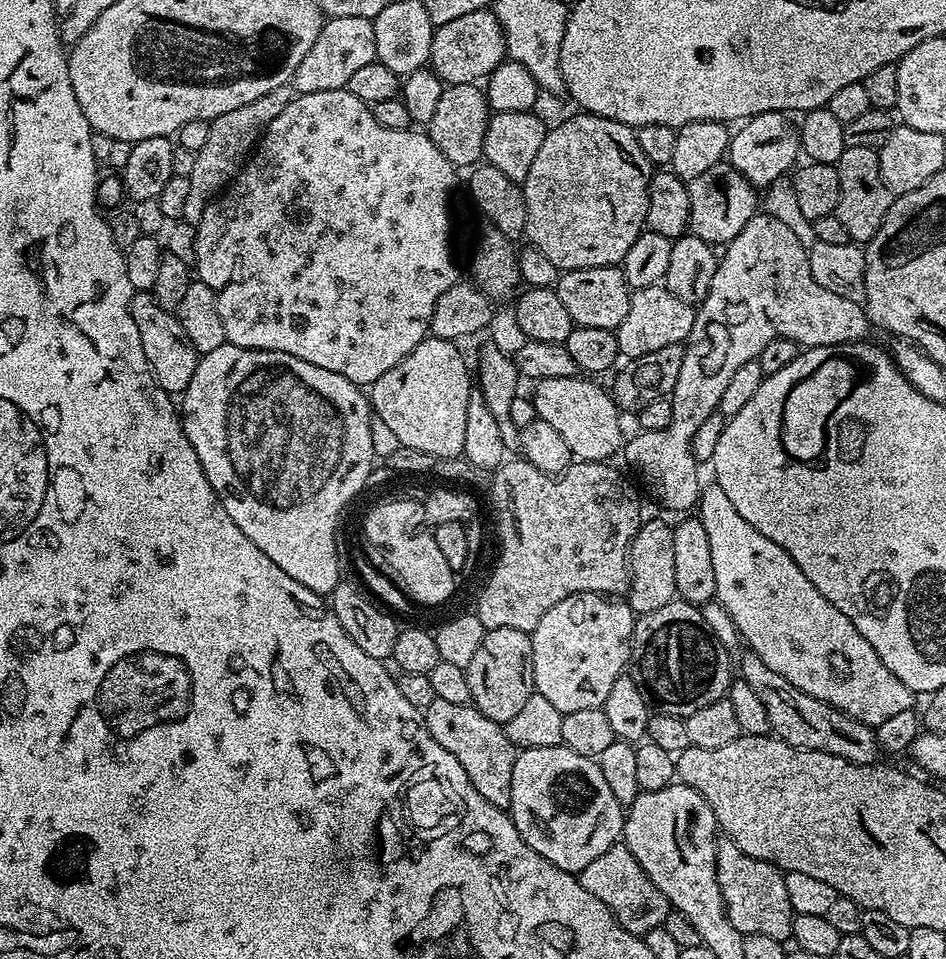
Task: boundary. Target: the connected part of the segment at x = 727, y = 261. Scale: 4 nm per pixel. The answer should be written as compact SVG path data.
M757 214L750 218L750 222L746 222L746 226L742 226L742 230L737 234L731 242L723 249L722 255L719 257L716 265L716 273L714 274L714 282L710 282L710 294L706 294L706 298L696 308L696 317L694 318L694 326L690 330L687 341L684 344L684 353L682 354L682 367L678 370L678 382L674 382L674 390L670 393L672 401L672 413L670 414L670 426L666 426L662 430L654 430L653 432L641 431L640 436L636 436L632 441L625 443L622 448L622 457L644 479L646 487L652 491L652 496L664 508L669 508L672 512L684 512L680 514L688 514L688 512L697 507L700 503L700 493L702 491L702 483L700 484L700 476L696 473L696 456L692 453L692 443L696 440L696 435L704 428L704 423L711 418L719 409L722 393L726 390L726 386L730 383L730 378L734 378L734 370L738 370L738 366L742 366L746 362L757 359L762 354L768 342L774 339L790 339L799 346L804 348L817 348L818 346L830 346L831 344L850 344L853 340L864 340L867 337L868 328L870 329L870 321L868 313L863 307L854 302L850 302L850 298L841 298L838 294L826 290L822 286L818 286L818 282L814 282L814 278L810 274L810 262L808 261L808 249L802 246L794 238L793 231L789 227L784 226L778 219L765 214Z

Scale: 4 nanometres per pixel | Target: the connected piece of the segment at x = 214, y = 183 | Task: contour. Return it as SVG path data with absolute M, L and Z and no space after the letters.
M288 84L278 86L278 90L270 90L270 94L262 94L262 98L254 98L254 102L246 102L246 106L238 106L238 110L226 110L226 114L218 114L218 118L210 121L210 135L206 138L202 150L196 153L194 170L189 174L190 195L186 197L186 210L183 219L196 225L202 218L206 206L216 199L233 180L237 172L244 167L249 156L252 155L260 137L265 130L290 106L293 89Z

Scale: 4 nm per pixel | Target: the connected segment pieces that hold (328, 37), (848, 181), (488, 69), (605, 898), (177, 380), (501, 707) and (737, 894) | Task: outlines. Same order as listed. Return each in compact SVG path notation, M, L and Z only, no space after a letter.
M333 16L325 19L314 46L306 50L306 58L298 62L290 84L299 94L318 94L322 90L347 88L350 77L362 66L377 63L375 52L374 24L366 18Z
M847 146L836 169L840 193L834 214L840 219L842 226L846 226L849 241L861 246L867 245L868 241L874 238L874 234L878 234L894 199L886 182L882 182L880 153L877 149L866 146Z
M483 8L461 14L454 22L439 25L430 46L430 67L444 85L476 84L483 81L506 59L504 31L494 11Z
M617 842L606 850L606 854L594 858L590 866L581 870L578 878L582 886L586 886L586 890L590 890L590 894L594 894L594 898L598 898L598 902L602 902L602 906L606 906L606 910L610 910L610 914L614 914L614 918L630 934L642 938L650 930L661 927L668 917L670 905L666 894L662 894L662 890L646 878L646 870L638 866L638 858L634 858L622 842Z
M133 291L130 314L134 318L134 326L138 326L142 350L146 353L146 362L152 367L158 386L162 386L162 390L169 394L182 394L186 386L190 386L190 378L194 378L194 370L201 357L186 336L186 330L182 330L182 322L178 322L175 312L167 312L158 306L151 292Z
M490 628L485 631L482 646L478 646L470 666L464 669L466 682L470 682L472 704L486 718L504 725L518 714L518 709L536 690L532 665L532 638L529 633L509 628Z
M724 838L716 845L716 877L722 890L724 908L739 932L745 937L766 935L780 941L791 940L794 913L790 898L786 898L786 882L780 869L770 862L750 858L750 854L738 850L733 840Z

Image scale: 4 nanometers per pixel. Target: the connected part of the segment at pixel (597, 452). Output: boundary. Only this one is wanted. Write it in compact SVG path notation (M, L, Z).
M580 374L570 378L538 380L534 384L536 393L531 393L530 399L536 408L536 415L539 420L546 422L546 426L554 426L554 430L558 430L558 434L562 434L562 439L566 442L566 446L570 446L576 460L608 462L613 459L611 456L615 452L617 455L622 448L622 439L620 440L620 415L622 412L615 399L610 395L609 389L607 387L599 388L592 380L595 379L585 378Z

